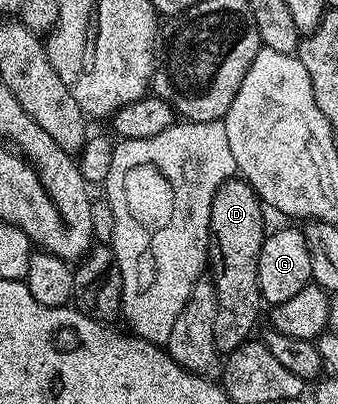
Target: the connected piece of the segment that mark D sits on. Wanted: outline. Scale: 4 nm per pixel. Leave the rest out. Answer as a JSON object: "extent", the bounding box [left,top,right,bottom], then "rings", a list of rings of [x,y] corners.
{"extent":[208,176,268,355],"rings":[[[235,176],[222,183],[212,200],[210,213],[210,245],[208,247],[208,277],[214,284],[218,315],[214,325],[216,348],[223,355],[240,348],[251,337],[258,309],[264,306],[258,283],[260,248],[266,239],[268,225],[262,219],[264,203],[249,184]]]}

